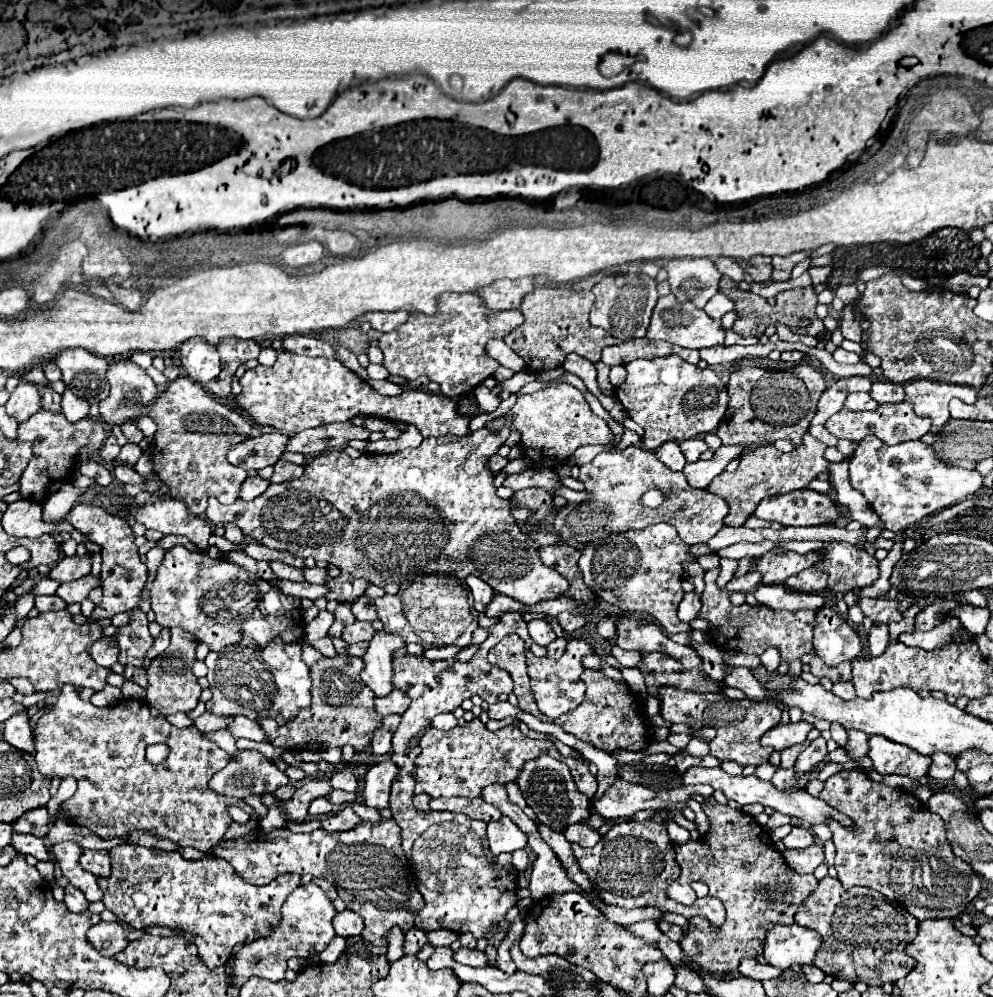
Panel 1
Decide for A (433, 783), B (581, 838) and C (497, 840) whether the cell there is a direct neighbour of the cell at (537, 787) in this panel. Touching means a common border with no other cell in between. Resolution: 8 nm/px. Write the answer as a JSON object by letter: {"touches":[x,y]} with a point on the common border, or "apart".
{"A":{"touches":[521,769]},"B":{"touches":[572,824]},"C":"apart"}

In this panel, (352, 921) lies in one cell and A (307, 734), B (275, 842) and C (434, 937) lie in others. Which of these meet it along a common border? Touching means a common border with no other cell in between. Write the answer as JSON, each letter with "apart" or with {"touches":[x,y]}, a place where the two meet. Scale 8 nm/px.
{"A":"apart","B":{"touches":[359,916]},"C":"apart"}

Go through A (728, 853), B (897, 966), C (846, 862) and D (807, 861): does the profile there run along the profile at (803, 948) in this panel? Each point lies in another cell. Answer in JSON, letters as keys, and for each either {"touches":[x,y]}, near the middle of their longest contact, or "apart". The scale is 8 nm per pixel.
{"A":{"touches":[772,928]},"B":{"touches":[815,932]},"C":"apart","D":"apart"}

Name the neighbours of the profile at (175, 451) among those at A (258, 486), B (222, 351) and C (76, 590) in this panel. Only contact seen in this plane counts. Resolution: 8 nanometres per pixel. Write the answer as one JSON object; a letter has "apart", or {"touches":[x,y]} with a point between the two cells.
{"A":{"touches":[241,487]},"B":{"touches":[200,384]},"C":"apart"}

